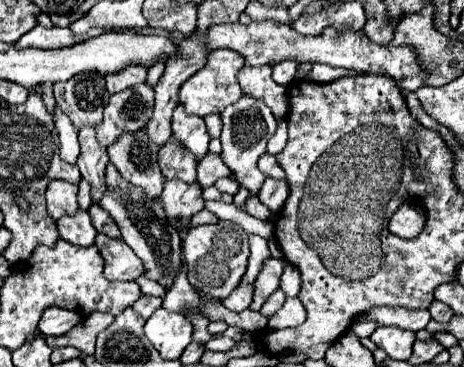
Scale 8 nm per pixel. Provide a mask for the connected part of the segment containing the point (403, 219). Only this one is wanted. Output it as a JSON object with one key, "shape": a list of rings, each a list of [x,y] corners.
{"shape":[[[409,199],[393,213],[389,221],[389,231],[403,239],[413,239],[423,230],[426,213],[419,199]]]}

